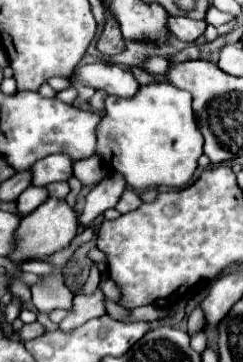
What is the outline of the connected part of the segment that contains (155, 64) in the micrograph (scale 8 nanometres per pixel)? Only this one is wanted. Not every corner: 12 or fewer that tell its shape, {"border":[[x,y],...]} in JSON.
{"border":[[150,57],[140,65],[146,73],[164,75],[170,61]]}

